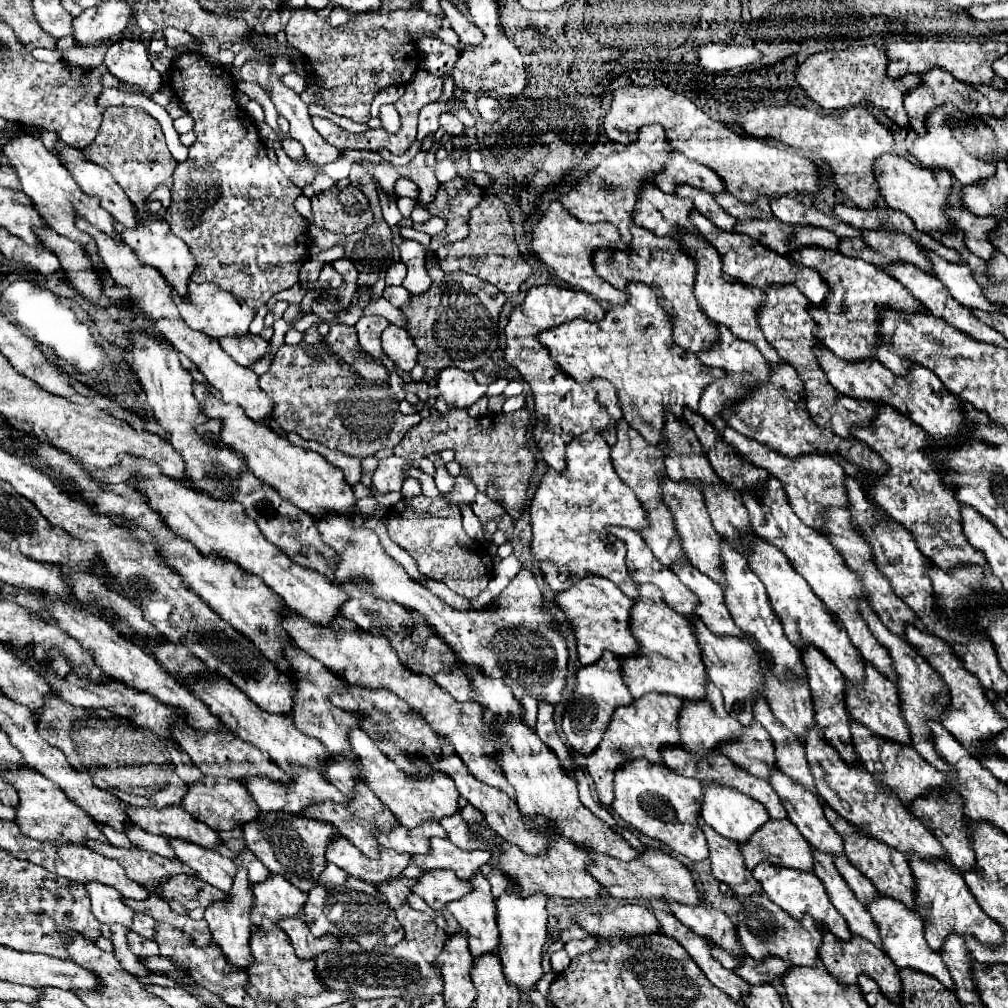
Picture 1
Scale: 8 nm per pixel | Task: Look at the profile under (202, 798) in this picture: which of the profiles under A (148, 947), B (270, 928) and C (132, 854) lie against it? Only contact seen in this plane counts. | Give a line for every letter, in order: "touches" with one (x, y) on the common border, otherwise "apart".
A: apart
B: apart
C: apart

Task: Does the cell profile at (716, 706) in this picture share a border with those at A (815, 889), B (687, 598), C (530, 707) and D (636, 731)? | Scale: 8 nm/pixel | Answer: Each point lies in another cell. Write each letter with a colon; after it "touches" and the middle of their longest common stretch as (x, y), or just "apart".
A: apart
B: apart
C: apart
D: touches (677, 722)

